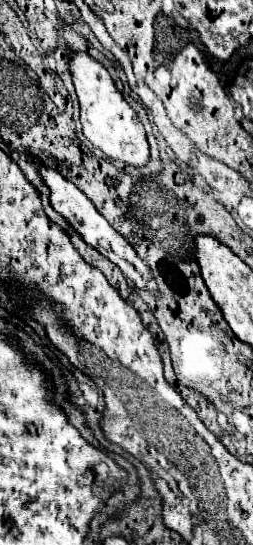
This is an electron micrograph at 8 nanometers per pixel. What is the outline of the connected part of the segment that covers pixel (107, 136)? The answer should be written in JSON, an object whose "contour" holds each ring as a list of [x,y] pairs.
{"contour":[[[74,55],[70,59],[70,73],[76,87],[76,95],[80,101],[80,123],[84,129],[84,137],[98,147],[108,159],[122,161],[132,167],[144,167],[150,163],[150,147],[146,141],[144,127],[136,115],[136,111],[124,101],[120,91],[116,89],[110,73],[102,63],[88,55]]]}

